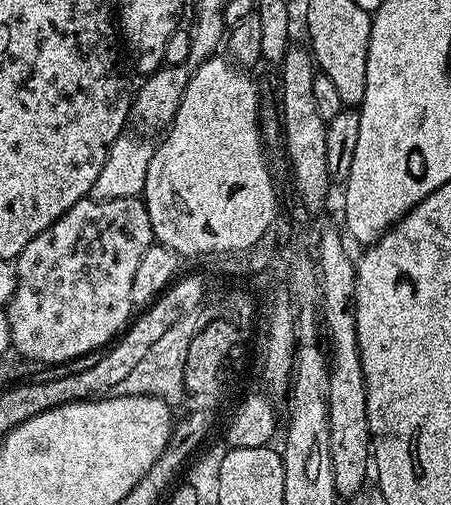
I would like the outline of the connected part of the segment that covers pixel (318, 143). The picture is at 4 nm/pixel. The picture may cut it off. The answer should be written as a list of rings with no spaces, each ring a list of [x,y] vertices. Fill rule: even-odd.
[[[291,46],[280,66],[282,72],[282,111],[280,122],[284,128],[284,148],[290,154],[290,165],[294,169],[294,183],[298,186],[297,198],[310,213],[316,213],[326,203],[326,194],[332,188],[332,182],[327,166],[327,146],[325,144],[325,131],[327,120],[320,117],[316,110],[316,96],[312,93],[312,81],[316,74],[316,64],[313,54],[305,46]]]

